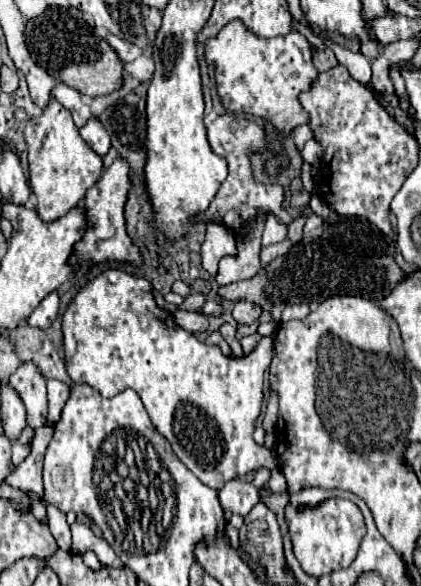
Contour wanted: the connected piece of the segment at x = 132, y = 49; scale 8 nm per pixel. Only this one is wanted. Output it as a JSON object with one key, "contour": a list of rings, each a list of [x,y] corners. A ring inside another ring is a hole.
{"contour":[[[113,34],[107,36],[107,42],[109,42],[109,46],[117,52],[117,56],[119,56],[123,62],[133,62],[137,56],[143,54],[141,48],[137,48],[135,44],[127,44],[127,42],[123,42],[121,38],[117,38],[117,36],[113,36]]]}

